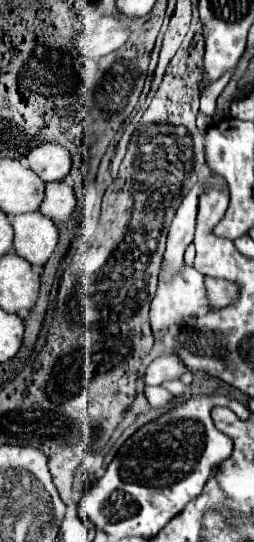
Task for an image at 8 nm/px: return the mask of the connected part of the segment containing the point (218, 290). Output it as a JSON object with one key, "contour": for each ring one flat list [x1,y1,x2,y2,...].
{"contour":[[206,277,204,279,204,287,206,287,208,305,216,307,216,309,236,301,236,297,238,297,238,289,230,281,216,281,216,279]]}

